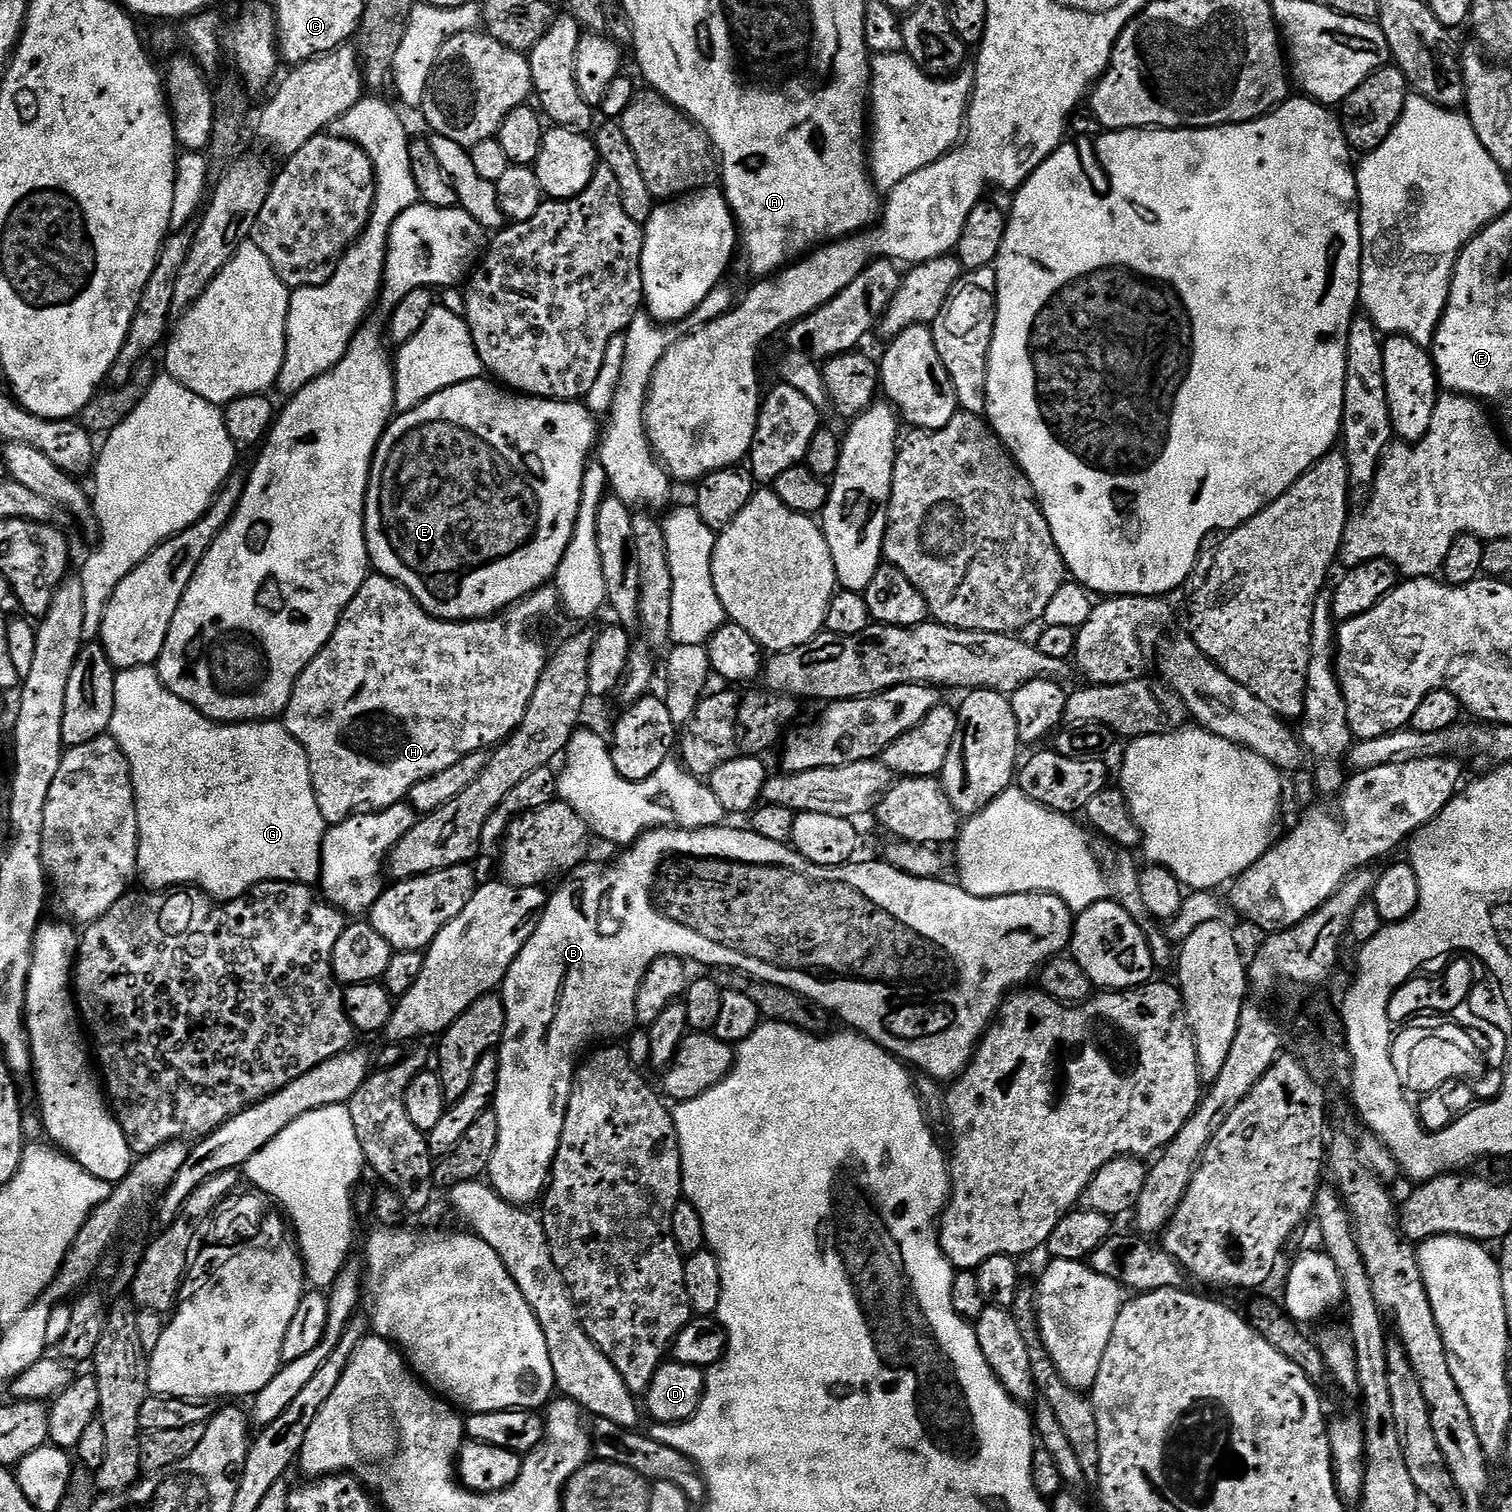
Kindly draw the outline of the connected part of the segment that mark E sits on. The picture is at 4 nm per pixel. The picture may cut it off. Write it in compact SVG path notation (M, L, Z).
M488 378L467 380L461 384L455 384L446 390L442 390L438 394L434 394L430 398L426 398L426 402L422 402L414 410L399 413L389 423L388 429L384 431L384 436L381 438L380 444L377 446L376 453L372 459L372 472L368 475L368 493L364 499L364 537L368 543L368 558L371 567L379 575L398 582L429 614L437 616L439 620L458 620L461 622L486 620L503 612L505 608L512 607L513 604L519 604L524 597L529 596L531 592L537 592L538 589L545 587L555 577L558 566L570 546L570 538L574 534L574 526L576 525L578 510L580 509L580 499L582 498L582 478L589 471L588 455L591 452L593 455L594 449L598 444L598 424L596 428L596 422L598 422L597 417L589 412L583 403L573 402L571 400L541 400L539 396L517 394Z

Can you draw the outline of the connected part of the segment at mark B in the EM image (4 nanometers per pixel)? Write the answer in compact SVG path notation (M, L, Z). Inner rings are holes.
M728 827L653 828L651 832L644 833L635 842L627 845L621 851L624 853L605 872L588 872L585 876L576 876L573 880L566 881L556 893L553 891L549 895L542 918L534 934L530 934L530 942L526 942L518 958L514 958L502 985L506 1006L506 1026L498 1045L500 1069L494 1101L494 1111L498 1118L498 1146L494 1150L494 1158L490 1158L486 1176L492 1187L496 1189L496 1193L508 1203L532 1206L528 1204L534 1203L535 1200L537 1203L541 1199L552 1174L552 1163L558 1154L562 1126L566 1122L566 1110L570 1102L578 1061L593 1046L601 1042L615 1041L612 1040L615 1036L627 1037L637 1027L636 999L640 983L648 973L649 966L658 958L679 956L685 962L697 960L700 964L709 964L712 970L735 970L754 976L757 980L786 986L798 995L818 1002L833 1017L841 1016L848 1023L845 1025L849 1029L868 1037L873 1044L880 1045L893 1056L907 1062L913 1069L920 1068L916 1070L923 1075L933 1076L935 1080L941 1082L951 1082L957 1076L961 1076L968 1063L972 1061L972 1056L976 1053L976 1045L983 1040L985 1032L996 1019L996 1013L1000 1011L1000 1006L1006 997L1021 986L1027 985L1024 983L1031 976L1033 979L1041 966L1061 955L1071 945L1074 913L1066 906L1066 902L1062 902L1062 898L1049 892L978 898L971 896L967 890L960 887L959 883L947 884L944 878L911 876L879 859L878 861L868 860L865 864L849 862L838 868L827 868L810 863L788 844L770 842L770 838L762 838L762 834L753 832L747 827L744 827L745 829Z

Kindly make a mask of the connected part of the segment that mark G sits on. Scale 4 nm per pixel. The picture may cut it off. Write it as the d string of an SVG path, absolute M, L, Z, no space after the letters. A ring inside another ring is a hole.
M157 683L156 688L148 688L145 692L136 692L132 696L132 724L113 723L110 734L118 742L122 754L126 754L130 774L132 775L132 785L136 795L136 813L138 814L138 834L140 835L140 845L138 846L138 880L145 889L148 890L172 890L177 886L195 886L199 891L207 894L213 901L223 902L226 900L237 900L239 896L245 896L251 888L257 884L265 884L267 880L285 880L291 884L315 885L320 879L320 859L322 858L322 846L326 825L322 818L322 810L318 810L318 802L314 798L314 786L310 778L310 762L306 758L306 750L290 733L284 728L283 723L276 720L250 720L239 724L221 724L217 721L206 718L199 712L193 704L186 703L182 698L175 696L165 684Z

